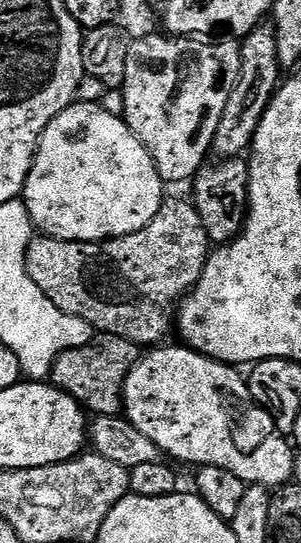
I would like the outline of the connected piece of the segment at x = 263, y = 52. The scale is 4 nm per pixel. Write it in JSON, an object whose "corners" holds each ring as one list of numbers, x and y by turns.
{"corners":[[269,22,259,23,241,40,240,54,242,60,238,81,224,109,224,117,220,117,220,129,214,138,213,150,219,151,222,154,219,156,226,161,245,156,249,152,260,121,284,78,284,68,278,60,278,35]]}

